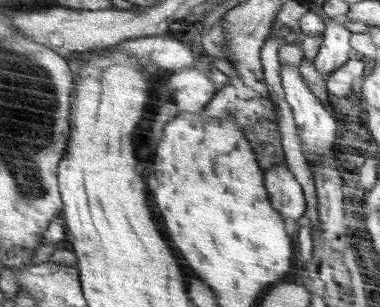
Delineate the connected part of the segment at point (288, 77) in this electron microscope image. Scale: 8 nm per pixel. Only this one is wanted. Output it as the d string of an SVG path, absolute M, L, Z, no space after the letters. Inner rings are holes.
M283 62L283 83L287 92L287 101L295 110L295 119L299 123L300 131L303 135L303 145L306 156L309 158L311 166L315 166L315 162L321 156L332 154L334 144L336 144L336 136L338 136L338 120L334 116L334 112L330 110L320 99L319 95L311 89L310 83L303 77L303 71L300 66L289 66Z

